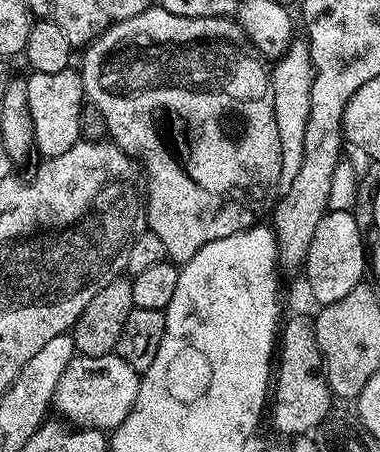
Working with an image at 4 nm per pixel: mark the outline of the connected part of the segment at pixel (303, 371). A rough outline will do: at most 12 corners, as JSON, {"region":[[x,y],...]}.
{"region":[[313,318],[279,331],[267,418],[305,436],[331,413]]}

